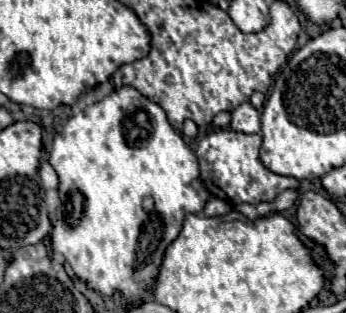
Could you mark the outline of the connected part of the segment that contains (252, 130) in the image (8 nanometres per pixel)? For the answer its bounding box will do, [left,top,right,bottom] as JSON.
[231,102,261,134]

